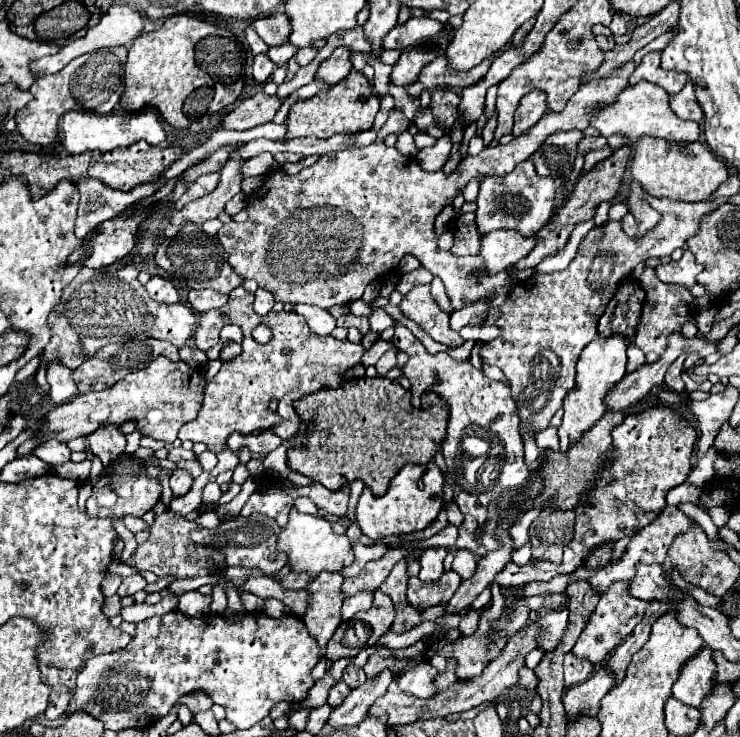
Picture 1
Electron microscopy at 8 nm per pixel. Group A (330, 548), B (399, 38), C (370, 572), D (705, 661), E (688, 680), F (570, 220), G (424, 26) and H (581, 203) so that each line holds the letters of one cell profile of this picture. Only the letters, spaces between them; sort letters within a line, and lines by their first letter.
A
B G
C
D E
F H

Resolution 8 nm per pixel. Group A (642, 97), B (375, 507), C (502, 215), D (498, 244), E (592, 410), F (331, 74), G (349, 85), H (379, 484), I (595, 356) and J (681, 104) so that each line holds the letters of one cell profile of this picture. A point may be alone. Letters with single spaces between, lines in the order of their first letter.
A
B
C
D
E I
F
G
H
J

